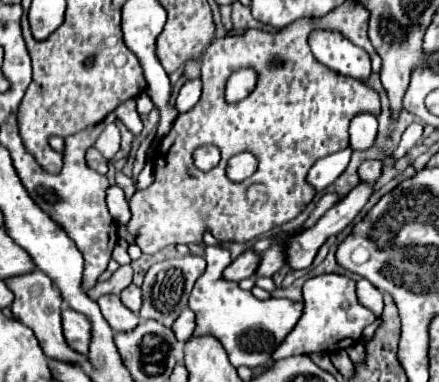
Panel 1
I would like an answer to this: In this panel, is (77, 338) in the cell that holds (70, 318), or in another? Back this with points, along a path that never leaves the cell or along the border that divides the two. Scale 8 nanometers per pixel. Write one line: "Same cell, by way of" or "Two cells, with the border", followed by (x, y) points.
Same cell, by way of (75, 328)

